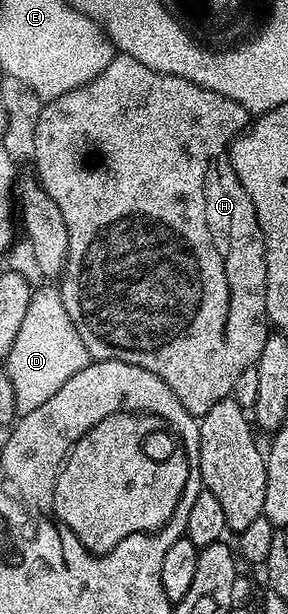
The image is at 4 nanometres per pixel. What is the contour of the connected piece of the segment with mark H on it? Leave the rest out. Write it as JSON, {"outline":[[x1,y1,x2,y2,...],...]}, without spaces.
{"outline":[[116,54,110,66,106,66,98,78,47,101,35,127,34,152,30,159,32,164,36,163,34,175,46,194,54,198,58,210,62,210,66,234,70,234,70,254,66,258,64,274,58,280,60,297,91,359,130,362,158,374,158,378,162,378,162,382,166,382,166,386,178,394,178,402,197,418,204,416,214,402,231,397,238,374,256,367,256,360,262,354,262,346,266,346,266,338,270,334,266,310,264,235,258,226,254,202,250,202,250,194,246,194,228,160,228,147,249,124,250,113,246,106,234,102,234,98,222,98,222,94,214,90,186,82,186,78,150,70,150,66,142,66,138,58]]}

